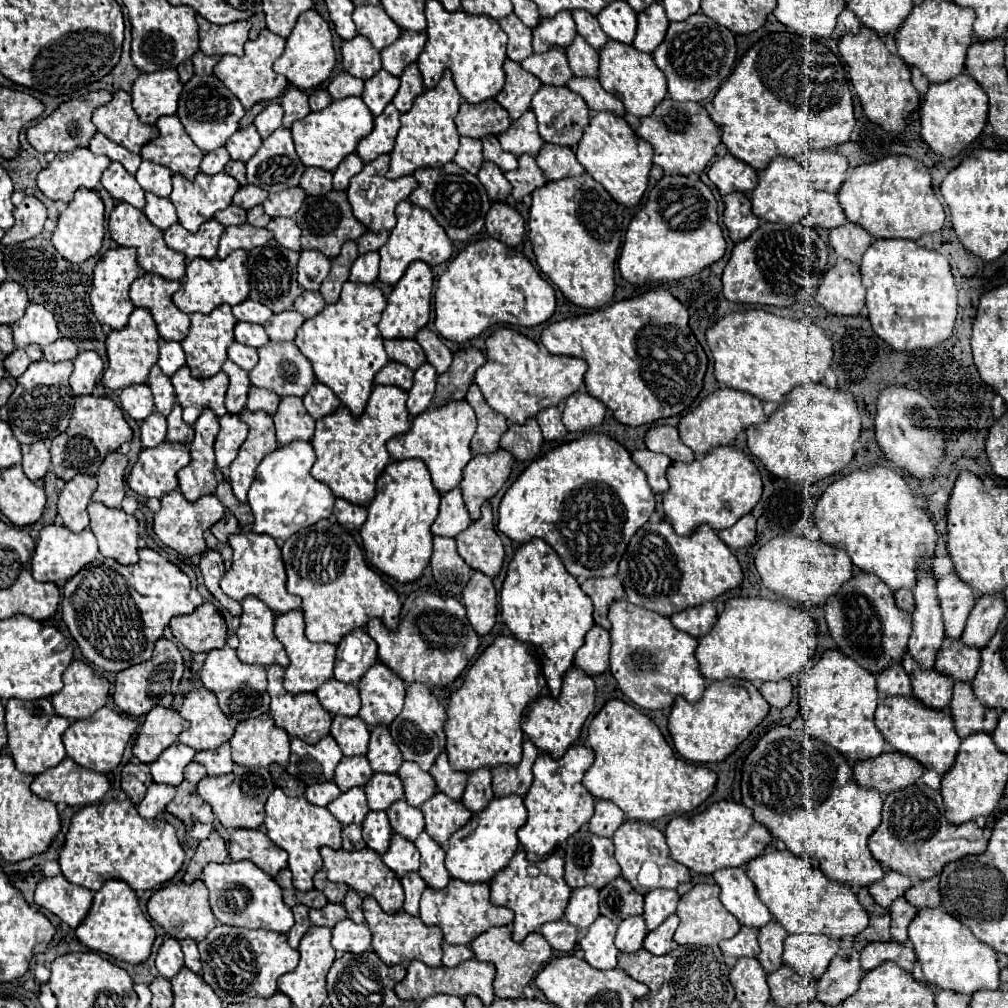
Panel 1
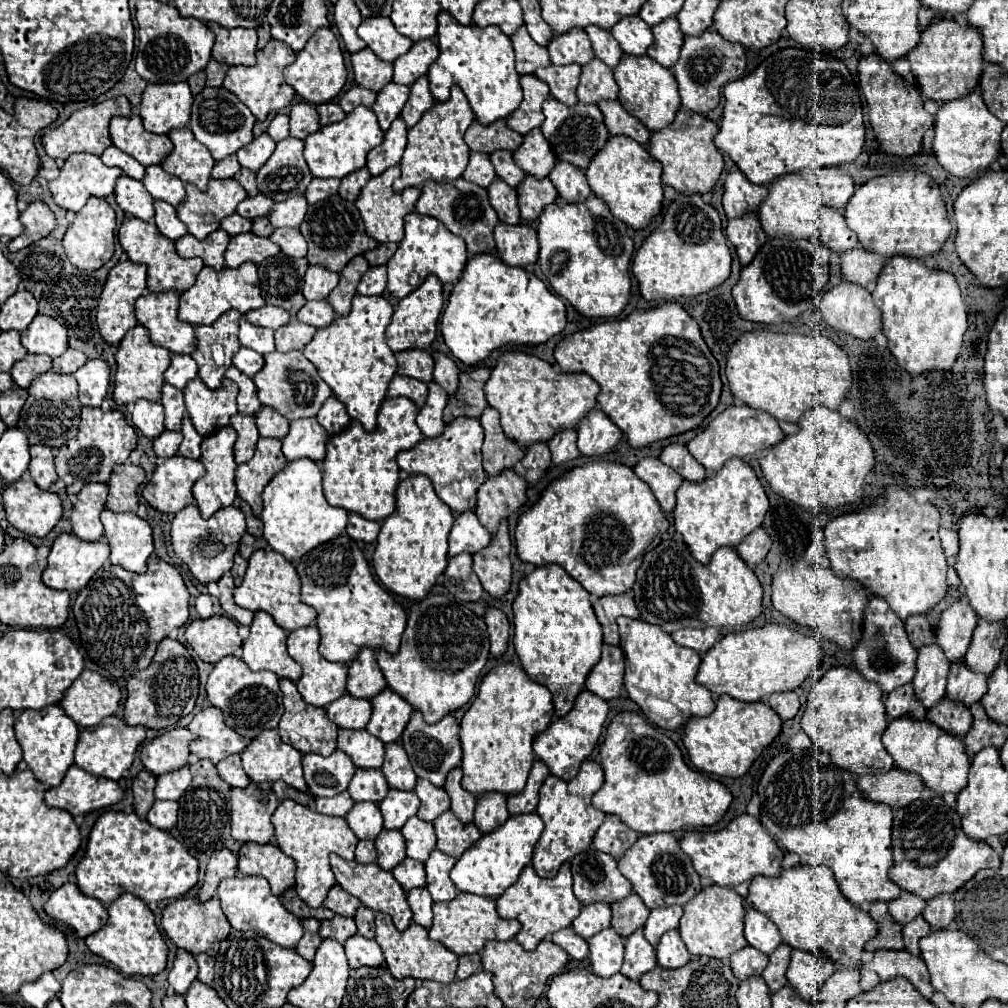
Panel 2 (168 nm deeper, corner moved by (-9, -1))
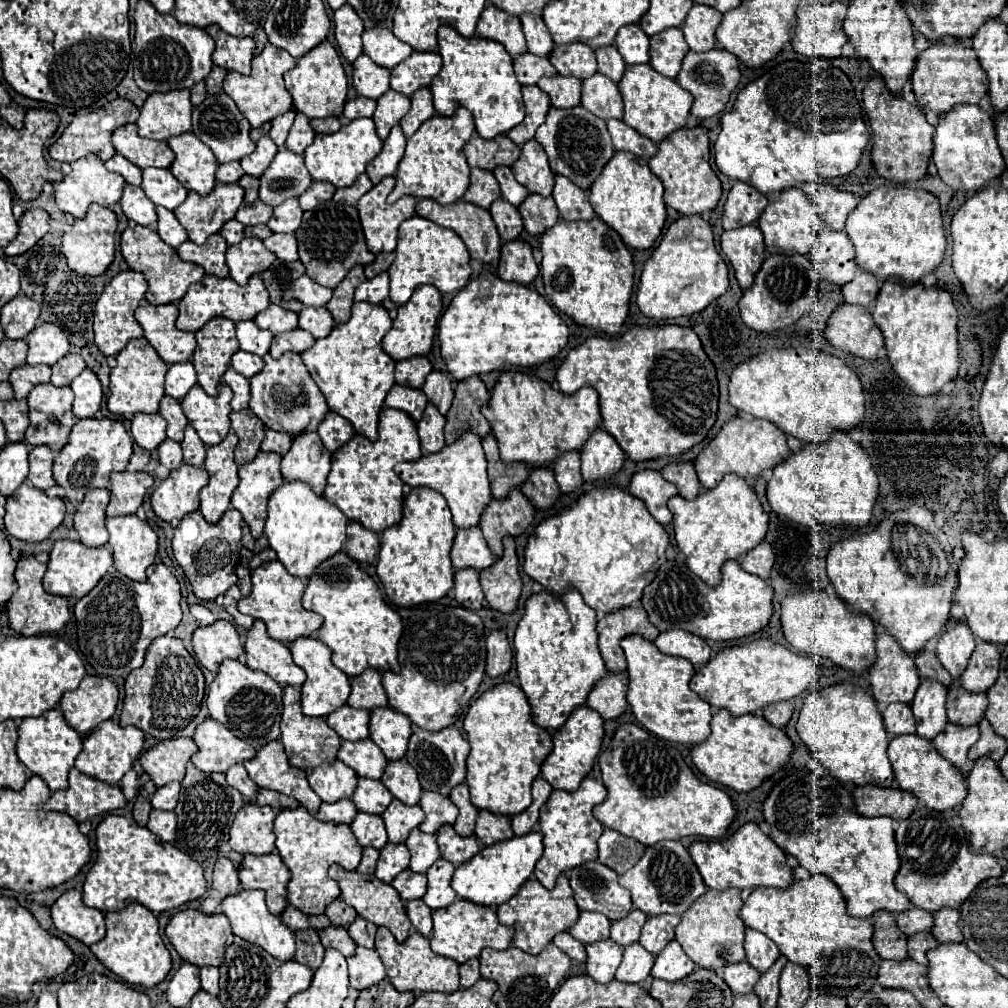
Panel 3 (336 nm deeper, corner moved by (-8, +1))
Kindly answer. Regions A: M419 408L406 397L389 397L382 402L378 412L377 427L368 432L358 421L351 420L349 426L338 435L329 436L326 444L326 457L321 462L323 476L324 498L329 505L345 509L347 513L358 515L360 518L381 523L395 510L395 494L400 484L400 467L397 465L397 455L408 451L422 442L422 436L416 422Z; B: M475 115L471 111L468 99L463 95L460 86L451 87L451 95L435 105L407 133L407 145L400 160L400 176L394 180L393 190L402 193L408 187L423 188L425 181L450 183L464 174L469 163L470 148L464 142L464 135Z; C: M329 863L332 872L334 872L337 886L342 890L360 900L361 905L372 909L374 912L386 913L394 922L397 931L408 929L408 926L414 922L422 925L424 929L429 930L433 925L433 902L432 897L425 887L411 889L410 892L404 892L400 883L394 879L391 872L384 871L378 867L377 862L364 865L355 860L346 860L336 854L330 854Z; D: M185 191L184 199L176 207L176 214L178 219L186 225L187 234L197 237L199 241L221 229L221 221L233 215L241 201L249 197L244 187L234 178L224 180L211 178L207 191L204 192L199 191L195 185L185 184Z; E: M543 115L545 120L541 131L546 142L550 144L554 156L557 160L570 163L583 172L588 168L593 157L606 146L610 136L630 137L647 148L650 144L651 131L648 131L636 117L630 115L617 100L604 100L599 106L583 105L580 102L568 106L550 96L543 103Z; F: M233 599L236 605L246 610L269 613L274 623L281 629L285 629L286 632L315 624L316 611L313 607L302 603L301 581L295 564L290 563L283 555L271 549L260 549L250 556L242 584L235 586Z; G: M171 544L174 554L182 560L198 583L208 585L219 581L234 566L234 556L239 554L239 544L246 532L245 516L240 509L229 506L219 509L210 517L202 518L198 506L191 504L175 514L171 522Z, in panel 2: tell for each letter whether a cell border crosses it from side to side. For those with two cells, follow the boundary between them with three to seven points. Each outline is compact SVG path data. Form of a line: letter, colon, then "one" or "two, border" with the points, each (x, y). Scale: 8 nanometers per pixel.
A: one
B: one
C: two, border (407, 892), (407, 905), (412, 913), (411, 919), (413, 921)
D: one
E: two, border (599, 106), (603, 123), (610, 135)
F: one
G: one

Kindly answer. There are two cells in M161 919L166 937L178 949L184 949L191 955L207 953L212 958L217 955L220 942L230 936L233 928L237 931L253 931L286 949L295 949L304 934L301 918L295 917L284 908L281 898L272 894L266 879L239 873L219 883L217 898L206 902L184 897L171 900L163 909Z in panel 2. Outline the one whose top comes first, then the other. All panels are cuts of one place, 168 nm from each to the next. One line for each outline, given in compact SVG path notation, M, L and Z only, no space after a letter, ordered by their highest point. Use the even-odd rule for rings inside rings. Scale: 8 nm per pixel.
M238 873L234 877L224 879L219 883L217 898L230 926L237 931L253 931L286 949L295 949L304 934L301 918L295 917L284 908L281 898L272 894L268 881L263 877L243 876Z
M179 898L171 900L162 913L161 926L166 937L176 945L178 949L184 949L191 955L207 953L215 958L220 947L220 942L230 936L231 929L228 918L224 915L221 903L218 898L201 902L198 898Z

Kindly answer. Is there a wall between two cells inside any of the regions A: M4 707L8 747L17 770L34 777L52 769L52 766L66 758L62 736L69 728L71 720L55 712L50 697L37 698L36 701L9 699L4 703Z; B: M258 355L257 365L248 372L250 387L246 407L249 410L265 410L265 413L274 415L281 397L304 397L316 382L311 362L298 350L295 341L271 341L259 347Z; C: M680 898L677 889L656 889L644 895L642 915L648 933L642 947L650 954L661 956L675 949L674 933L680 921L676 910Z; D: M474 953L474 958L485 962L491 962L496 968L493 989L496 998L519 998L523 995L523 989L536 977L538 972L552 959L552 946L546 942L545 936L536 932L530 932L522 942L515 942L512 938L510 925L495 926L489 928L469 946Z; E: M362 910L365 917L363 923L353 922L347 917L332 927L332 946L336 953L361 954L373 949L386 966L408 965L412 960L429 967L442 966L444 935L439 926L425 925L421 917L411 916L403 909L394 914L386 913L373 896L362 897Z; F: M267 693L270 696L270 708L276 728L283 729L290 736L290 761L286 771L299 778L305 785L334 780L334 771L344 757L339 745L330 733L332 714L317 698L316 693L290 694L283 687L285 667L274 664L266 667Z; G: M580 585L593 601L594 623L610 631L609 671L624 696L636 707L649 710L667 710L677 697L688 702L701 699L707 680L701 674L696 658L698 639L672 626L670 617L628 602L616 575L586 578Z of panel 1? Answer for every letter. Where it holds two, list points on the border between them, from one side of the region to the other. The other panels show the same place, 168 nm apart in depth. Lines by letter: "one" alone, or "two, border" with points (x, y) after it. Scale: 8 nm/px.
A: one
B: two, border (250, 385), (270, 389), (280, 397)
C: two, border (675, 913), (670, 913), (656, 927), (648, 931)
D: one
E: two, border (365, 921), (371, 934), (372, 948)
F: two, border (330, 733), (327, 733), (314, 743), (304, 741), (300, 737), (290, 737)
G: two, border (624, 598), (613, 600), (607, 607), (610, 630)

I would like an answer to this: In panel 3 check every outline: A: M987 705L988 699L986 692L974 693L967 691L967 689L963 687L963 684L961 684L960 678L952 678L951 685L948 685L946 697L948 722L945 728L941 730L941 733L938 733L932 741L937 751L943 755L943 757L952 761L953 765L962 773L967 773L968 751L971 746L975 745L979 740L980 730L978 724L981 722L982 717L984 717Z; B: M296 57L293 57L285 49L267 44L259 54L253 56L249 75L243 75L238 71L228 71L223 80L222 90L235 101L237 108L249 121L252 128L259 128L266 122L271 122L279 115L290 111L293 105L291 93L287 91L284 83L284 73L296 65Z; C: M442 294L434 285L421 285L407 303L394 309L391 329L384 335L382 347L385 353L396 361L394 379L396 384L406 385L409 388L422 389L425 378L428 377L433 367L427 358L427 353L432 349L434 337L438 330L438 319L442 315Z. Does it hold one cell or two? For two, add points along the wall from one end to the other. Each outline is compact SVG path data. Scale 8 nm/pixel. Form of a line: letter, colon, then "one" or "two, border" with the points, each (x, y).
A: two, border (948, 722), (963, 724), (977, 725)
B: one
C: two, border (426, 356), (415, 354), (396, 361)

